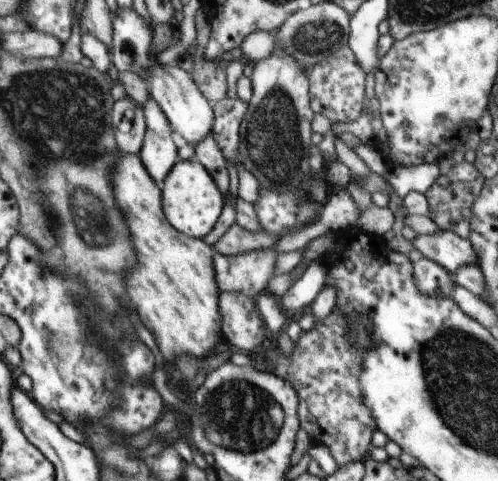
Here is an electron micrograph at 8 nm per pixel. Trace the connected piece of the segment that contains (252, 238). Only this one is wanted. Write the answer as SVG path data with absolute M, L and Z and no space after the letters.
M235 223L212 248L219 254L235 256L271 248L280 240L282 238L278 235L266 233L265 231L259 231L254 234Z

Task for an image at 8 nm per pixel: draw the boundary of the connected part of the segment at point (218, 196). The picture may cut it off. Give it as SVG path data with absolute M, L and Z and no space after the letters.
M197 160L178 162L168 175L168 178L160 184L163 208L168 222L185 236L202 239L207 236L219 220L225 196L220 187L212 178L212 174Z

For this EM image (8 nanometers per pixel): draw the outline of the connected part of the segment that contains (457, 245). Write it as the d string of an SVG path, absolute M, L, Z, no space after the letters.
M451 231L418 235L413 244L425 258L436 262L450 274L456 273L462 266L478 265L479 262L471 241Z

